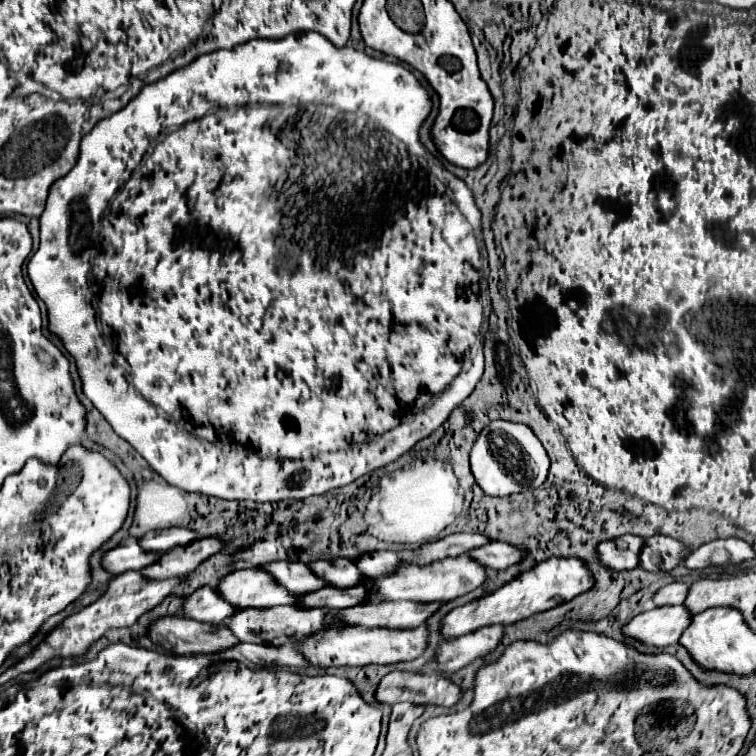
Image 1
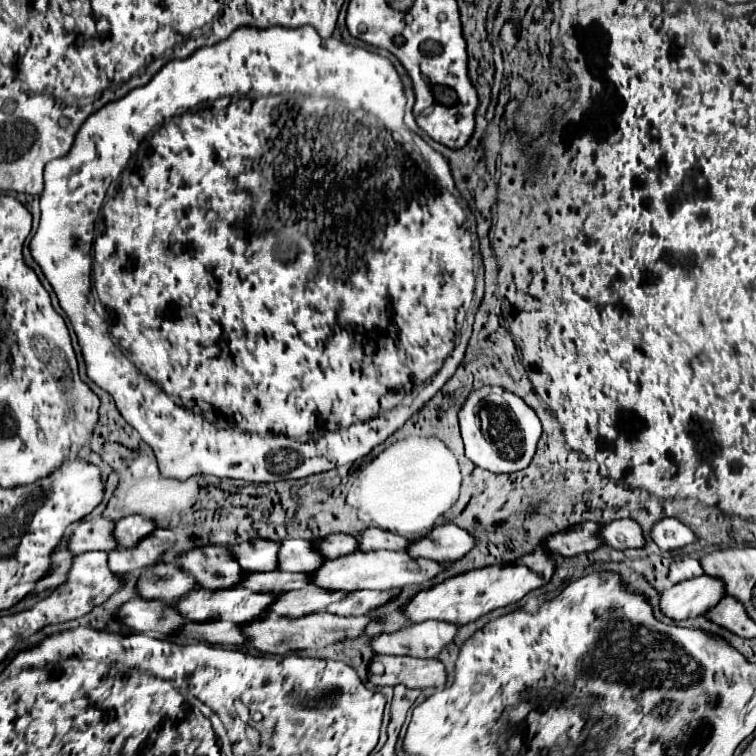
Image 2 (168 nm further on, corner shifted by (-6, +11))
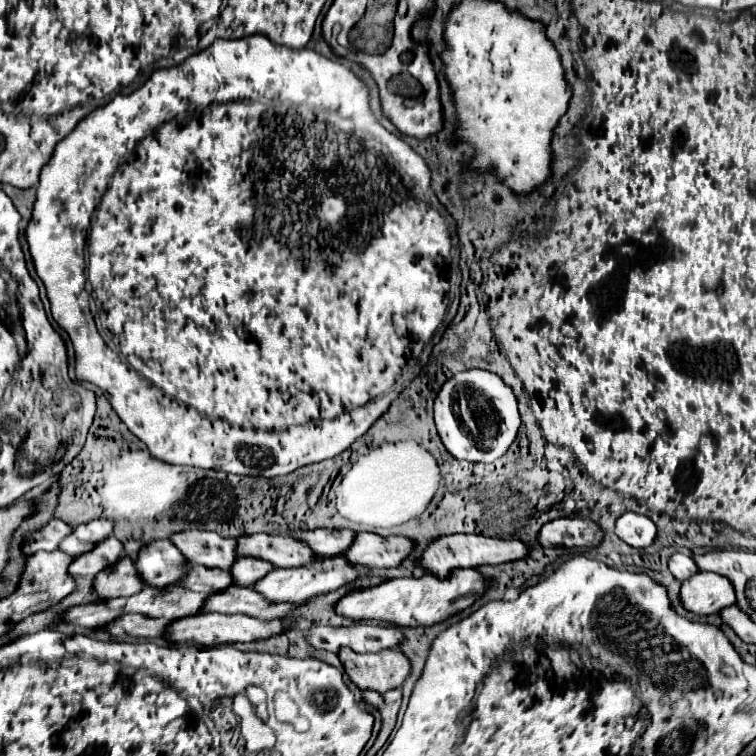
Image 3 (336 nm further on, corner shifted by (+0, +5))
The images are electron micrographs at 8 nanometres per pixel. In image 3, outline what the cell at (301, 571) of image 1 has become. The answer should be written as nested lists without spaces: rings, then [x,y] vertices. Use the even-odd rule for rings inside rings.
[[[188,529],[170,535],[170,541],[190,565],[228,569],[232,561],[238,559],[236,541],[230,537],[220,537],[212,531]]]

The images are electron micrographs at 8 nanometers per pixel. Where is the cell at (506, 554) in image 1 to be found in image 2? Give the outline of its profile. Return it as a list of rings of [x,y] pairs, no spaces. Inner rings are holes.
[[[446,523],[446,525],[436,527],[428,537],[416,541],[408,549],[408,555],[434,559],[438,563],[442,563],[442,561],[454,563],[454,561],[466,557],[476,545],[478,545],[476,535],[468,533],[466,529],[460,529],[458,525]]]

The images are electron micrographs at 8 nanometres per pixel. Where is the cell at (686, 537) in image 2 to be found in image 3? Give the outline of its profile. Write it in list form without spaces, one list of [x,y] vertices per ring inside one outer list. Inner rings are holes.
[[[626,511],[616,519],[614,533],[628,545],[642,549],[642,547],[648,547],[656,539],[656,525],[646,515]]]

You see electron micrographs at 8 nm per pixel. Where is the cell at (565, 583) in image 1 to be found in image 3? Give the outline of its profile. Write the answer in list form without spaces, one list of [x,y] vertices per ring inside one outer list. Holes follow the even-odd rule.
[[[476,569],[452,571],[448,579],[434,579],[434,575],[422,575],[420,579],[386,579],[380,585],[354,589],[346,593],[334,605],[334,611],[348,619],[376,619],[394,625],[432,625],[442,621],[456,611],[462,611],[474,603],[478,595],[484,593],[484,577]]]

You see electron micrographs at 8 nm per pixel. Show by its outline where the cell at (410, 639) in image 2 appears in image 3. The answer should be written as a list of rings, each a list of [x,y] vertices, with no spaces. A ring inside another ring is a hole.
[[[312,625],[306,629],[304,639],[314,649],[324,649],[338,653],[340,647],[350,647],[358,653],[376,653],[388,647],[398,647],[402,633],[394,627],[380,625],[350,625],[350,627],[330,627],[330,625]]]

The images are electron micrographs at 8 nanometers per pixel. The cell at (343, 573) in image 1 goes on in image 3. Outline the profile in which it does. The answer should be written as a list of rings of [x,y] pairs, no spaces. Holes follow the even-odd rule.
[[[236,559],[234,565],[230,567],[230,577],[232,577],[232,585],[240,585],[240,587],[248,587],[252,583],[256,583],[256,579],[262,579],[264,573],[272,571],[270,563],[264,563],[262,559]]]

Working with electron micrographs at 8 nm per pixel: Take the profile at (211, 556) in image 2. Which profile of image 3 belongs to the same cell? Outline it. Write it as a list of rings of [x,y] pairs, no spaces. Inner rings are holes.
[[[156,539],[146,543],[138,551],[134,567],[140,579],[150,587],[176,585],[186,575],[184,559],[180,559],[176,547],[172,547],[166,539]]]

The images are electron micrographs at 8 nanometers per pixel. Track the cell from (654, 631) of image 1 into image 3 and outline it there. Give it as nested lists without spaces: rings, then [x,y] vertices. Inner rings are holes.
[[[698,571],[682,583],[680,597],[684,601],[684,607],[696,615],[720,613],[724,607],[736,603],[732,583],[716,573],[704,571]]]

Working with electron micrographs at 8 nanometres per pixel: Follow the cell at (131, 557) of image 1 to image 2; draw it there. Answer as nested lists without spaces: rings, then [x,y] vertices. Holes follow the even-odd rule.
[[[86,519],[78,525],[76,533],[70,539],[70,551],[88,553],[88,551],[116,551],[120,545],[116,543],[112,519]]]

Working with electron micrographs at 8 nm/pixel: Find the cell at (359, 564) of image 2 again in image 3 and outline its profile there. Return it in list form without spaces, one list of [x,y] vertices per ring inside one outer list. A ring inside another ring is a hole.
[[[324,559],[324,561],[314,561],[308,563],[306,567],[288,567],[288,569],[272,569],[266,573],[262,579],[254,583],[254,591],[258,591],[266,601],[270,603],[300,603],[312,595],[326,593],[332,589],[340,589],[354,581],[358,575],[362,575],[360,569],[352,567],[350,563],[344,563],[344,559]]]

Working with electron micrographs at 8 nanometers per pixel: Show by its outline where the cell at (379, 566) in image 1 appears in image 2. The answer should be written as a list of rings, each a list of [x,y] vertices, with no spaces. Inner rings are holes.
[[[336,533],[330,535],[324,541],[318,541],[318,549],[322,549],[322,553],[326,553],[326,557],[334,559],[334,557],[344,557],[348,553],[358,551],[358,541],[354,539],[354,535],[344,535],[344,533]]]

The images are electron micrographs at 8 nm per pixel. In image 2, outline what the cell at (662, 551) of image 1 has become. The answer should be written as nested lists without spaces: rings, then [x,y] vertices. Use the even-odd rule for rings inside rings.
[[[618,519],[618,521],[606,523],[602,527],[602,535],[604,535],[608,547],[622,549],[622,551],[624,549],[642,549],[648,543],[642,527],[634,519]]]

